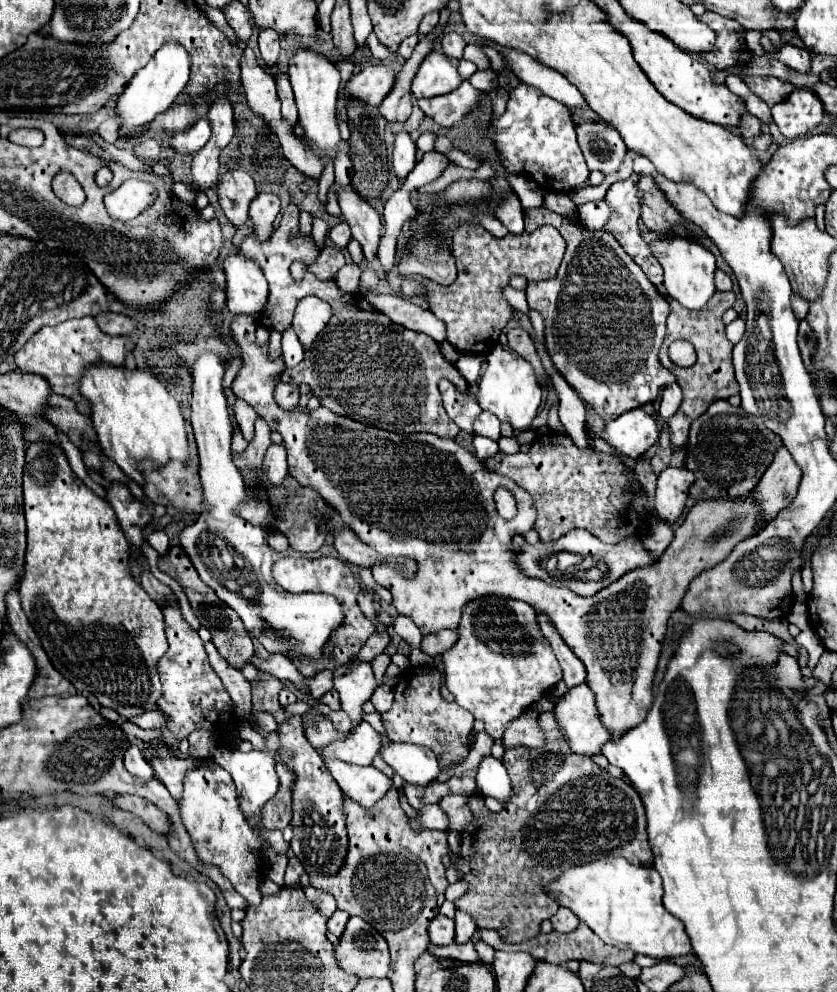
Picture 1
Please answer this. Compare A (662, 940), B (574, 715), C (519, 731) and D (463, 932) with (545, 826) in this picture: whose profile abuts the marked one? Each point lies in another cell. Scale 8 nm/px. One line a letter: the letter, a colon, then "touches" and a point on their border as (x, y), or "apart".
A: touches (587, 863)
B: touches (565, 739)
C: touches (532, 747)
D: touches (470, 915)

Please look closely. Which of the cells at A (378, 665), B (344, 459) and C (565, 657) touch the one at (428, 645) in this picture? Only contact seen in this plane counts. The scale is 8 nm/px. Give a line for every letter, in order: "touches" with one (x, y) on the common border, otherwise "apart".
A: apart
B: touches (440, 630)
C: apart

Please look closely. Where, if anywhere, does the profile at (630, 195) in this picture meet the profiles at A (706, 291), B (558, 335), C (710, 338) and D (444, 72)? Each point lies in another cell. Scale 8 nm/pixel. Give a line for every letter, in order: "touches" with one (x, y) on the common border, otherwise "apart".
A: touches (658, 262)
B: touches (630, 257)
C: apart
D: apart

